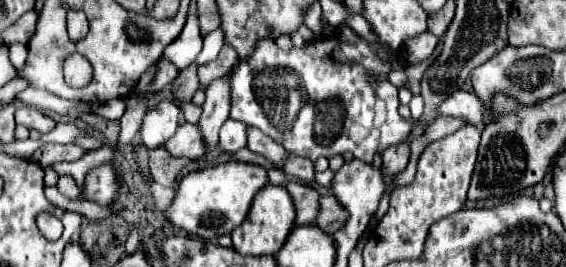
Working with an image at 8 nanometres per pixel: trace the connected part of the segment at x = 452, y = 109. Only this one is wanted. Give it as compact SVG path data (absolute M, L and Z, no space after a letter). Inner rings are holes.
M455 91L455 95L447 97L439 107L439 115L453 115L453 117L465 117L471 125L479 125L483 121L483 105L479 99L469 91Z

